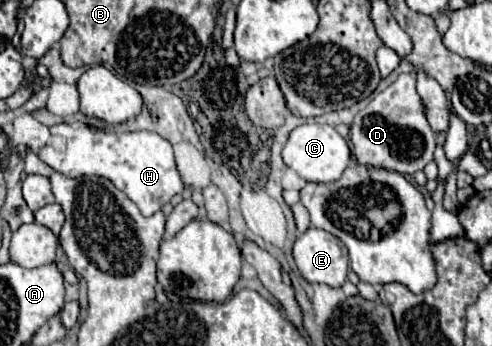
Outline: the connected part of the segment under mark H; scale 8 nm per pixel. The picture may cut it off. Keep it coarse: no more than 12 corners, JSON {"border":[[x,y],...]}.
{"border":[[76,131],[38,157],[102,175],[144,217],[184,191],[170,141],[154,131]]}

